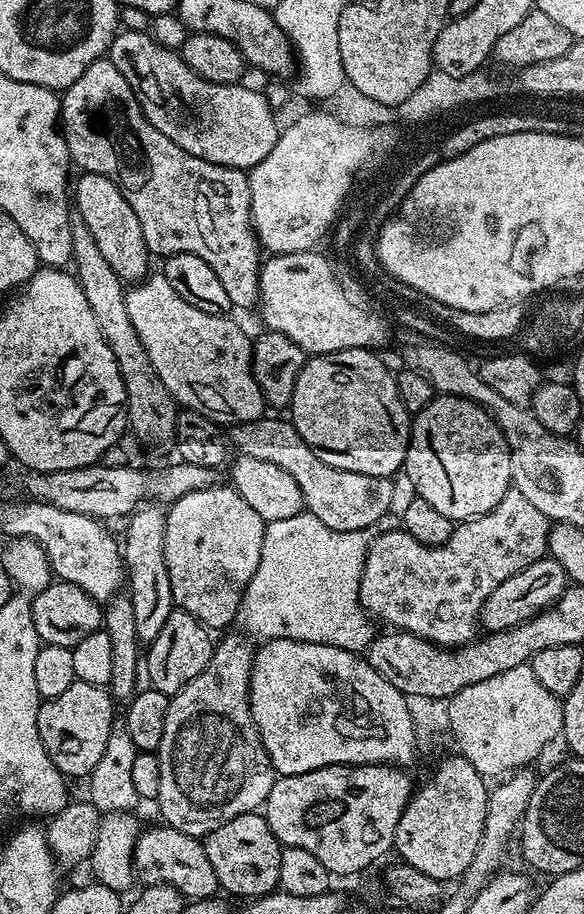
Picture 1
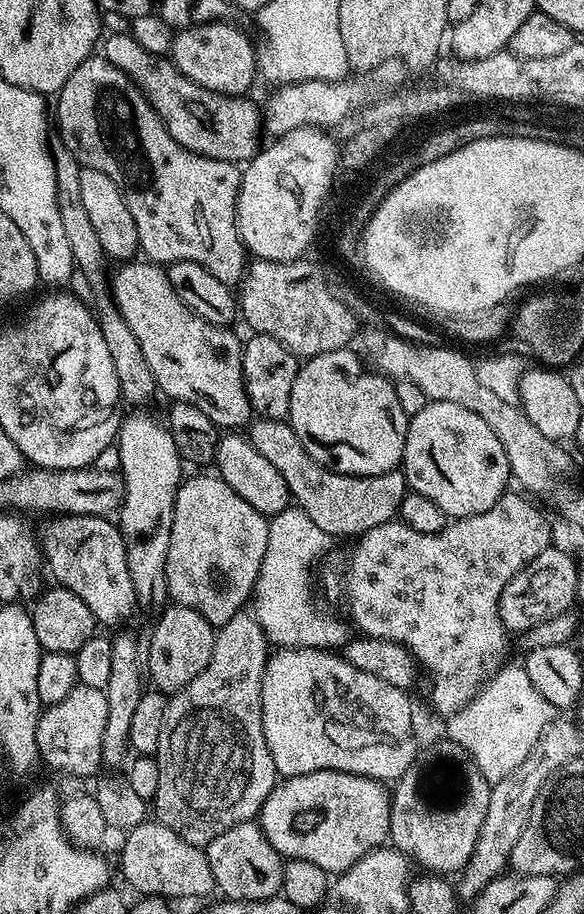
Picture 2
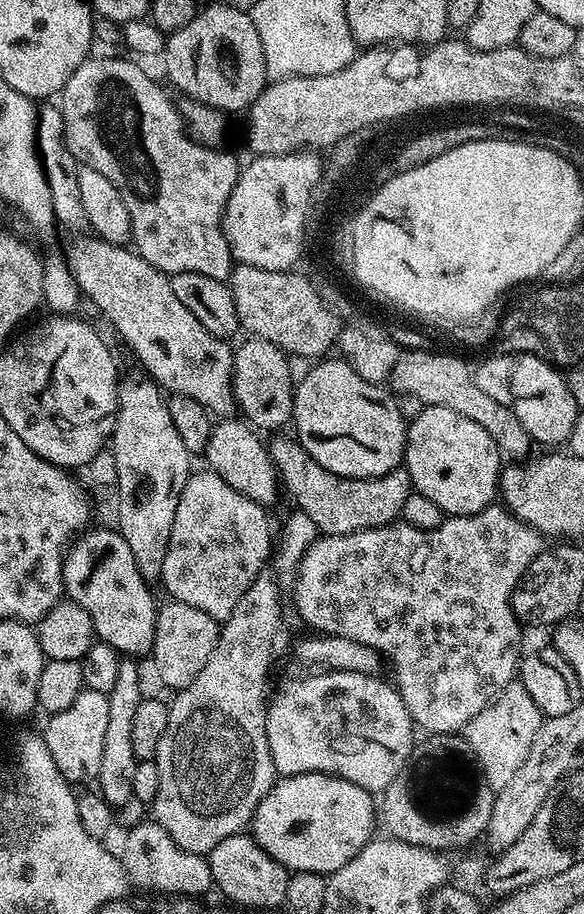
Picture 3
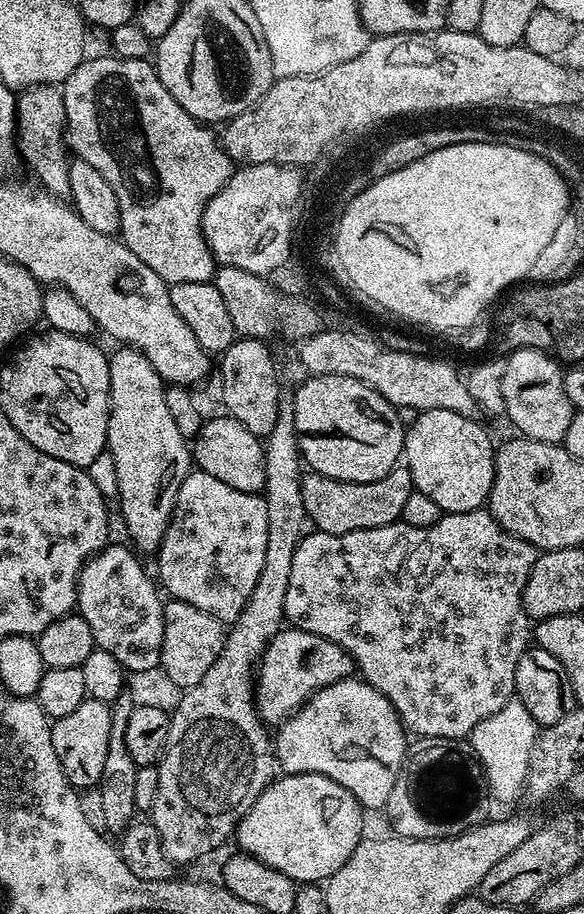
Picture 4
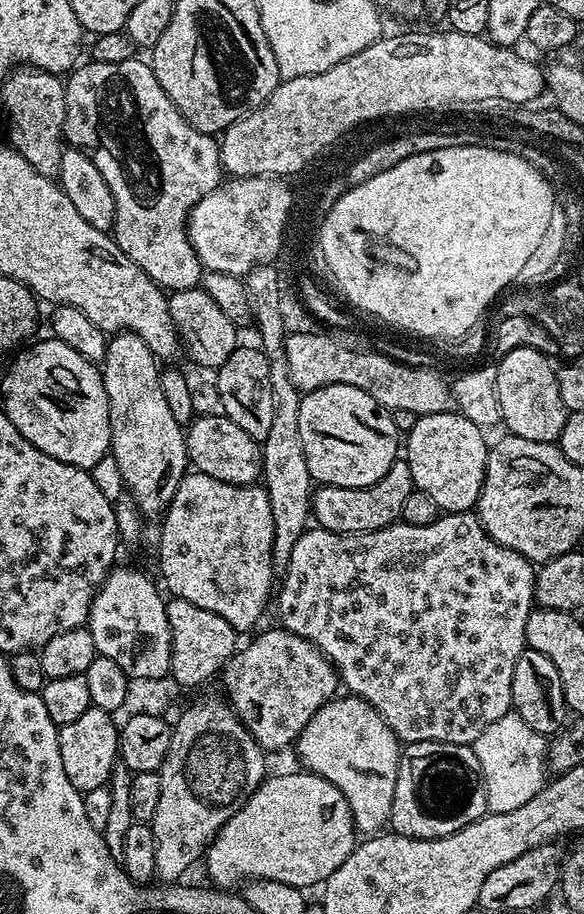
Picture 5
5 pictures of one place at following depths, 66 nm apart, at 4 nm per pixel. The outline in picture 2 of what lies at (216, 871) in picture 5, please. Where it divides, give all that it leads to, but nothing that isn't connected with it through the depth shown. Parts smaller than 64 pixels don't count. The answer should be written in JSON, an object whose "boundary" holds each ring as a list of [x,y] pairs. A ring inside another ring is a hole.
{"boundary":[[[327,768],[281,779],[261,806],[258,823],[266,838],[270,838],[270,846],[274,846],[281,856],[288,860],[305,860],[324,872],[339,874],[351,870],[362,857],[389,839],[391,814],[392,798],[381,781]]]}

